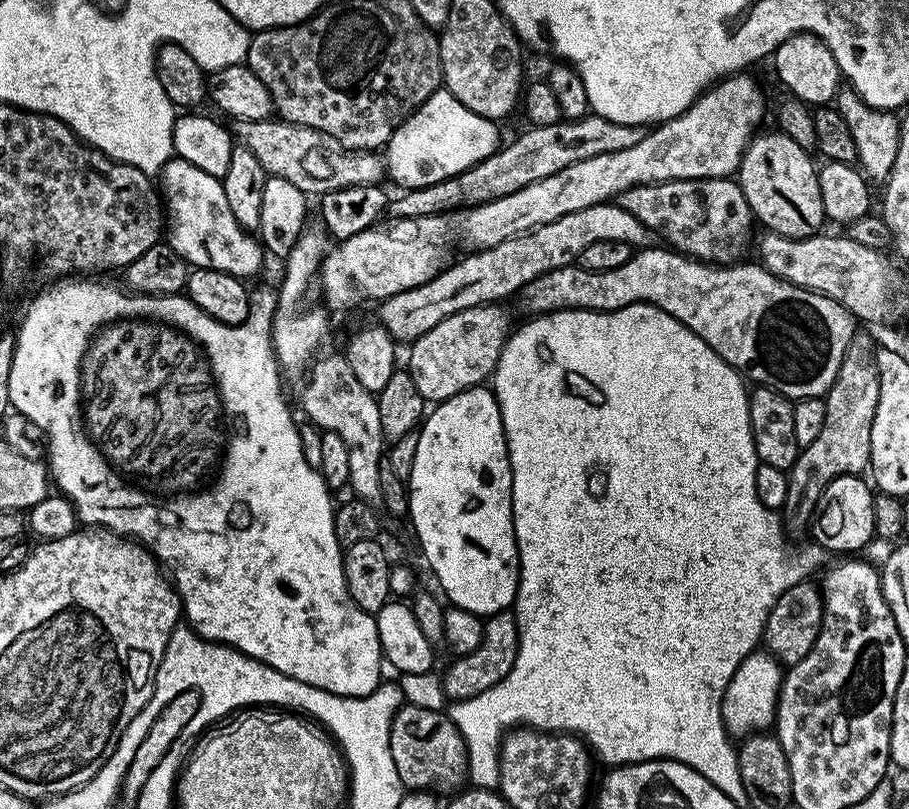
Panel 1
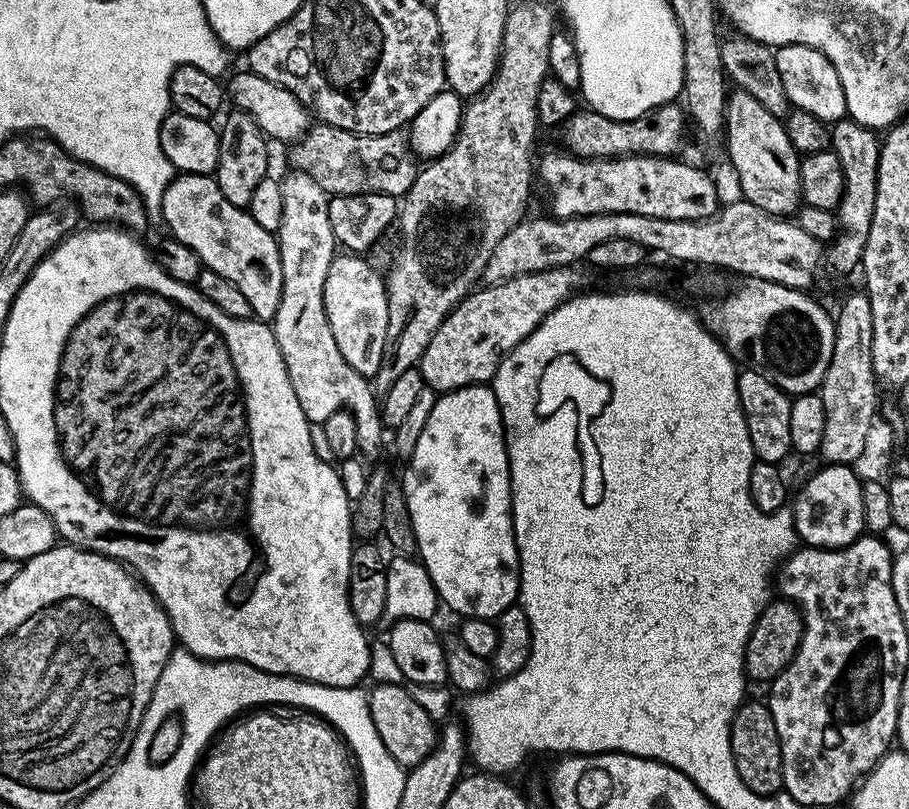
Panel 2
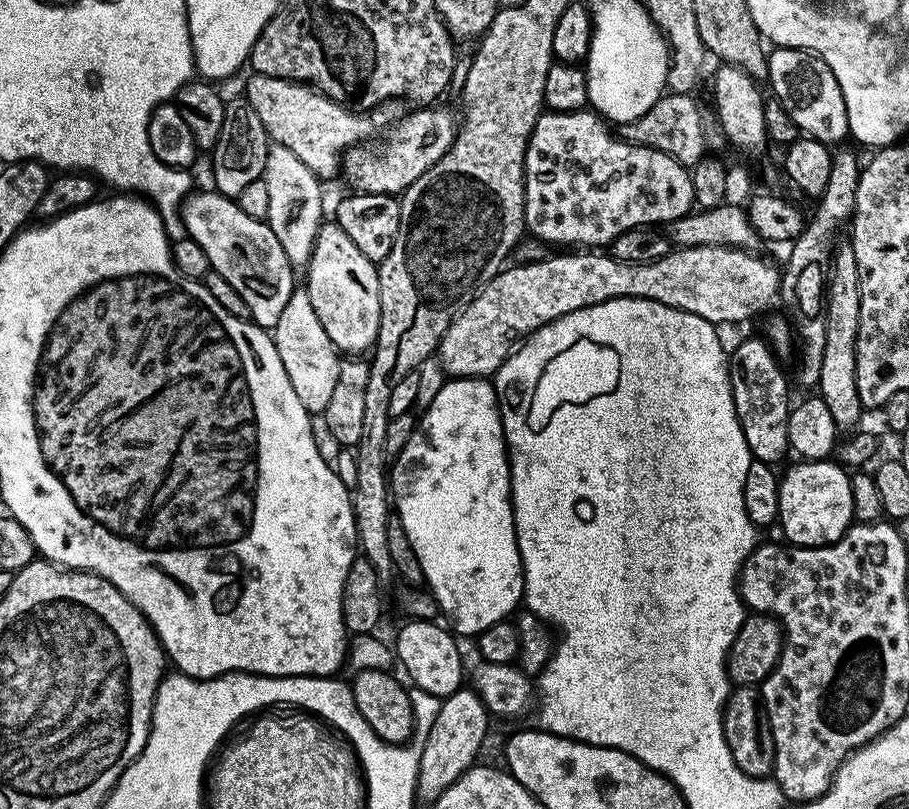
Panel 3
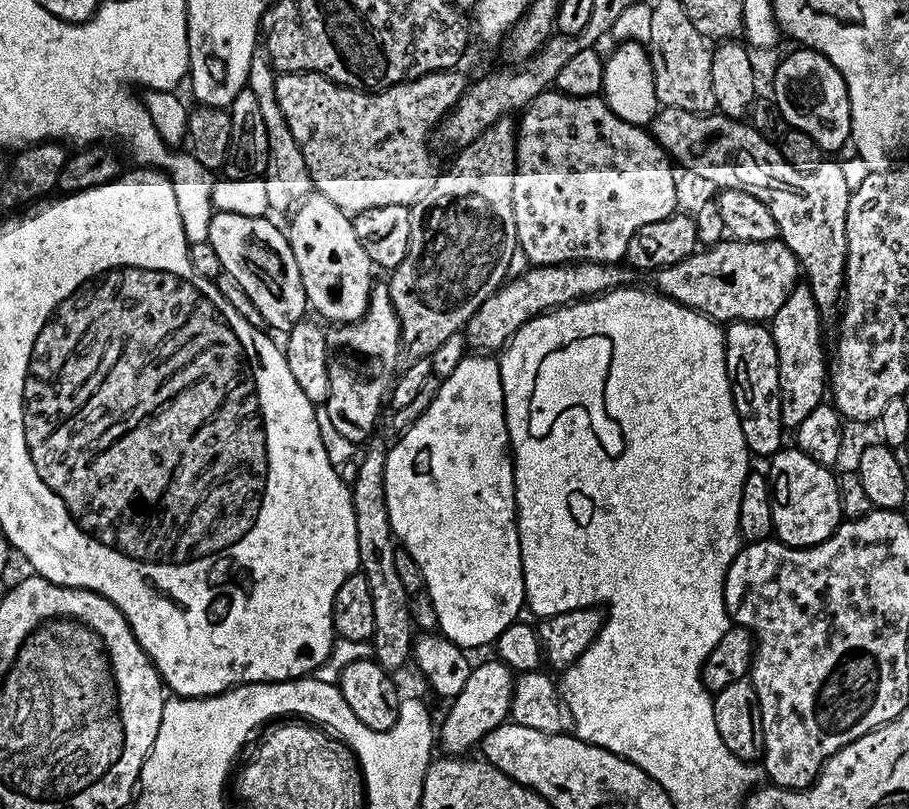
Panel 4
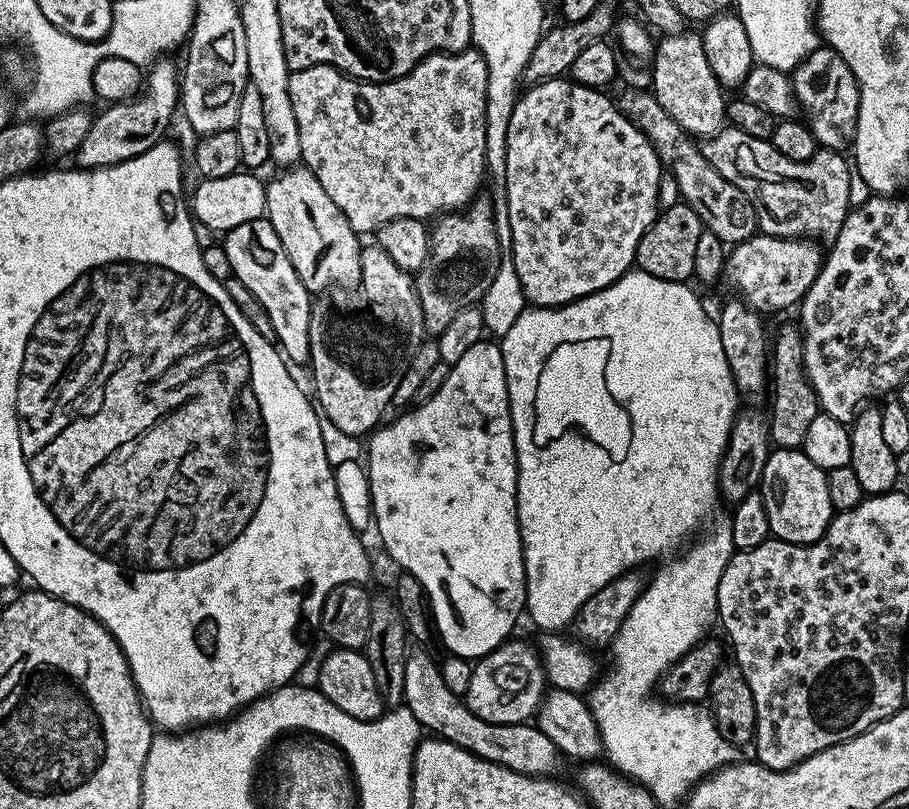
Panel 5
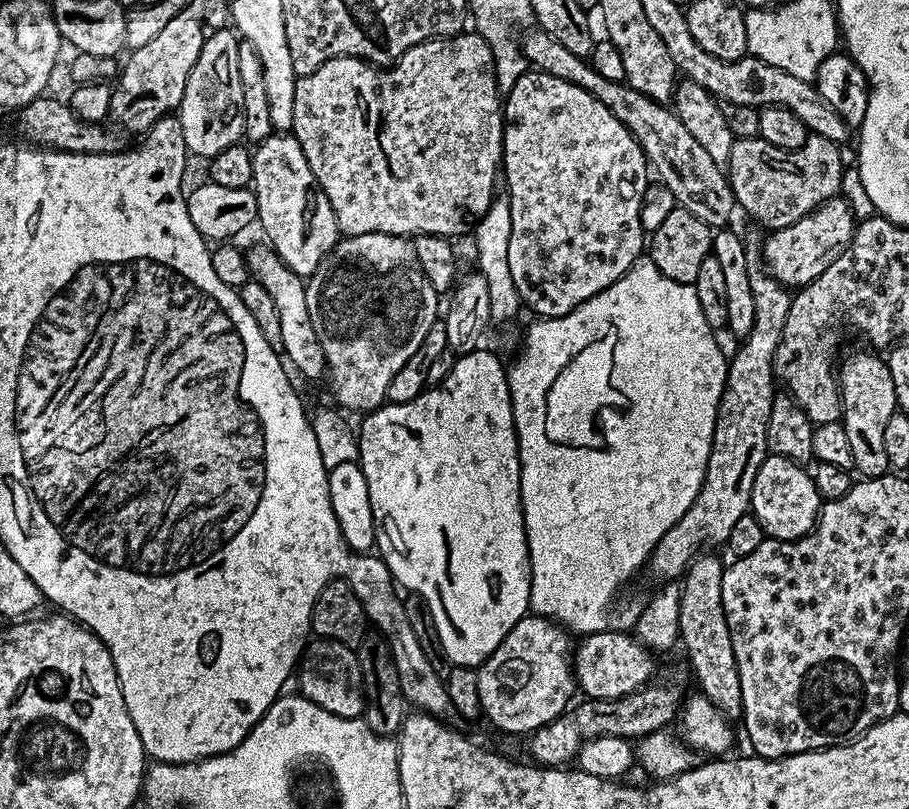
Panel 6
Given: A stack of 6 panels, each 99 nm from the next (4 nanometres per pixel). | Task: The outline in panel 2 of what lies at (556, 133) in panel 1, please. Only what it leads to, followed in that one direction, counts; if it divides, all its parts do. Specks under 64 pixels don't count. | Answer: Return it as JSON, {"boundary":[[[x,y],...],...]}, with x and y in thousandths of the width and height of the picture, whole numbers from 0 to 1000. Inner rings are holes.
{"boundary":[[[747,127],[716,133],[711,141],[692,148],[667,146],[650,136],[634,136],[615,159],[619,182],[639,198],[681,198],[683,193],[728,193],[739,195],[752,178],[755,138]]]}

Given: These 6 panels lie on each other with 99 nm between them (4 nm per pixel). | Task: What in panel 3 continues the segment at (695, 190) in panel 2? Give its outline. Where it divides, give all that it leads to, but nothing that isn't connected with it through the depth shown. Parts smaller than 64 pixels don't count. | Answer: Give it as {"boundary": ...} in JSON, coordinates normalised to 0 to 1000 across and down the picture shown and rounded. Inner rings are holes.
{"boundary":[[[600,136],[595,138],[592,151],[583,166],[583,176],[579,180],[579,195],[576,197],[576,279],[589,295],[597,299],[600,303],[625,302],[620,304],[637,304],[642,309],[660,309],[666,304],[672,303],[673,297],[680,294],[680,289],[684,289],[689,284],[705,279],[734,279],[740,272],[750,269],[762,261],[766,240],[758,209],[754,204],[747,203],[741,194],[728,190],[718,183],[691,178],[689,174],[681,172],[674,159],[672,163],[668,157],[672,158],[664,145],[651,136],[635,138],[607,138]]]}

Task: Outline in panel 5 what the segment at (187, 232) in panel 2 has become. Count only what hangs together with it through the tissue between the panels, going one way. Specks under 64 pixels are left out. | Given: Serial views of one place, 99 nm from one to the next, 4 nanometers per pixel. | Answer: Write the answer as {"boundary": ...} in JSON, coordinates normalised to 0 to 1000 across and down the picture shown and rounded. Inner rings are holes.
{"boundary":[[[294,269],[266,274],[266,279],[257,279],[257,284],[249,288],[244,300],[249,319],[253,319],[256,341],[263,344],[266,354],[271,354],[271,358],[275,358],[275,363],[279,363],[288,378],[293,378],[293,388],[297,388],[297,399],[301,402],[307,434],[322,451],[338,451],[341,433],[339,404],[345,371],[339,356],[332,354],[299,276]]]}

